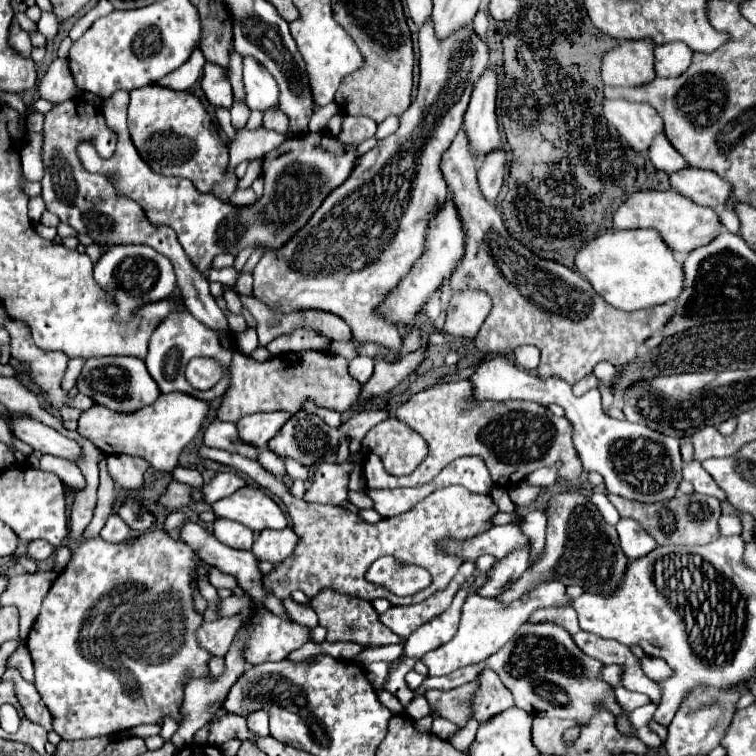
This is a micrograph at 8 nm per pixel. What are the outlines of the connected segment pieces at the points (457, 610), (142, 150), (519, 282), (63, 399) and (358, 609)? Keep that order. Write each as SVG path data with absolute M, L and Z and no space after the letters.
M475 575L469 577L469 581L465 583L465 587L461 587L461 591L455 595L453 605L441 613L439 617L431 619L429 623L421 625L417 631L411 633L411 637L407 639L403 649L403 655L409 657L423 657L425 653L441 647L441 645L450 641L459 627L459 617L461 617L461 607L467 599L467 591L469 591L469 583L473 583Z
M159 85L133 89L129 95L129 131L141 159L159 175L189 179L197 191L221 195L227 201L235 193L239 179L229 171L227 145L203 103L189 91L173 91Z
M463 131L455 135L451 147L445 151L441 171L467 225L465 259L449 287L453 293L467 289L483 291L493 301L491 313L475 337L475 347L481 353L507 355L523 343L535 345L541 351L537 377L559 377L575 385L589 375L599 361L609 361L613 365L627 363L647 337L661 331L665 319L673 313L671 303L639 311L621 311L605 303L577 271L557 261L541 259L517 239L511 239L499 211L487 203L479 191L477 167Z
M13 321L13 323L5 325L5 327L7 327L7 331L11 333L11 357L15 357L19 363L27 365L27 375L29 375L31 383L37 387L37 393L43 395L43 397L49 401L49 405L51 405L53 409L57 409L57 411L63 409L63 407L75 407L75 409L79 409L79 411L91 409L93 399L89 399L89 397L85 397L85 395L81 395L81 393L77 393L75 397L71 397L69 391L65 391L65 389L61 387L61 381L63 381L65 371L67 371L67 363L69 363L69 357L67 357L65 353L61 353L61 351L41 351L41 349L33 343L31 335L27 333L27 329L25 329L25 325L23 325L21 321L17 321L17 323Z
M321 591L313 601L311 607L319 615L319 625L327 627L327 641L355 641L359 645L367 647L381 647L381 645L391 645L391 643L403 643L399 635L389 631L381 621L377 611L373 609L371 603L365 603L363 599L353 599L349 595L337 595L337 591Z

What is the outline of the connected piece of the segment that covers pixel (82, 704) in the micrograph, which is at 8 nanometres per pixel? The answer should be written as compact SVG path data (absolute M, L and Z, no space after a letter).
M153 529L145 533L135 545L123 545L123 543L105 543L101 537L83 541L79 539L69 539L69 549L73 549L73 561L71 565L57 577L53 587L49 589L47 597L43 599L41 613L29 633L29 651L33 657L33 667L35 667L35 687L47 705L51 717L53 717L53 731L65 739L89 739L89 737L101 737L101 735L113 735L119 731L127 731L135 725L157 725L165 717L173 717L177 723L183 721L181 715L181 703L183 703L183 693L187 685L187 677L191 679L209 679L209 659L211 653L205 651L199 645L197 639L197 629L203 625L203 615L193 607L193 587L191 583L197 581L197 569L199 563L189 547L185 547L181 541L169 537L161 529Z

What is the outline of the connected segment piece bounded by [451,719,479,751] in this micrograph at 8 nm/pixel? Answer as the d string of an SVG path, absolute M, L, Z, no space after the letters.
M475 719L467 721L467 725L461 727L461 729L451 737L451 745L453 745L455 749L459 749L459 751L467 751L469 743L473 741L473 735L475 735L477 727L479 727L479 723L477 723Z

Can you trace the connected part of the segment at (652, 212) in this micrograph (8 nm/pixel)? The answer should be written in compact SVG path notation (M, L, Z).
M635 191L627 201L623 201L611 217L613 229L639 229L651 227L659 231L665 245L675 253L689 253L701 245L707 245L719 233L719 219L715 209L701 207L675 191Z

